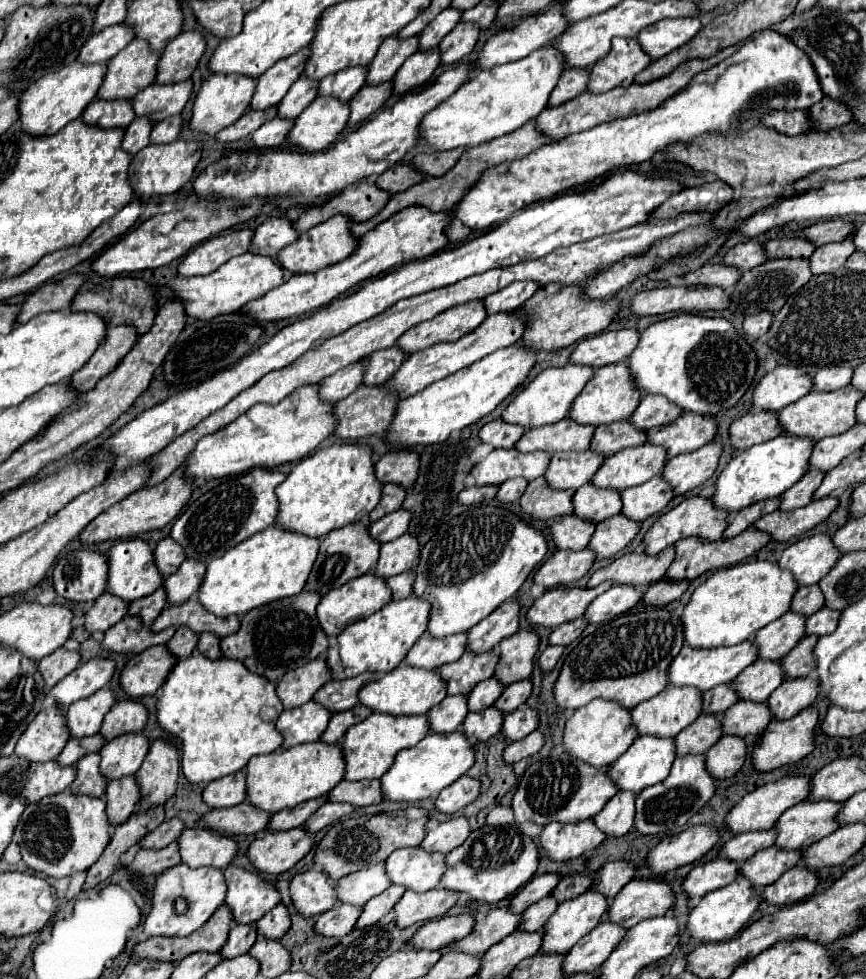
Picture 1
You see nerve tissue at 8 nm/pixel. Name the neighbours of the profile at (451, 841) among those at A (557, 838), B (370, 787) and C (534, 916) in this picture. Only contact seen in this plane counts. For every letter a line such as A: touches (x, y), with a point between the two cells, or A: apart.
A: apart
B: apart
C: apart

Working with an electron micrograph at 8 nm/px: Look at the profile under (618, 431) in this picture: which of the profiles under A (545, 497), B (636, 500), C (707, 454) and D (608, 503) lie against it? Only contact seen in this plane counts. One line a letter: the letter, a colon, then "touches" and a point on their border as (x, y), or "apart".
A: apart
B: apart
C: apart
D: apart

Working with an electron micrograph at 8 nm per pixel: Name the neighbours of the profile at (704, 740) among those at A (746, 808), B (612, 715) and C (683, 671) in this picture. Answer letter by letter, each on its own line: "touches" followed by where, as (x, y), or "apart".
A: apart
B: apart
C: apart

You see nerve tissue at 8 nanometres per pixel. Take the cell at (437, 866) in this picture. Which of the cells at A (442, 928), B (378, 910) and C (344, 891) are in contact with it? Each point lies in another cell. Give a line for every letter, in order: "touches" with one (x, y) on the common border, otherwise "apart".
A: apart
B: touches (399, 886)
C: touches (386, 875)

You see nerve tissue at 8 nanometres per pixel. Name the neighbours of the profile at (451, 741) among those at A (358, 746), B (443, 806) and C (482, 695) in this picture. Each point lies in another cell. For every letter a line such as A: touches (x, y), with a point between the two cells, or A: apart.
A: touches (402, 749)
B: touches (448, 785)
C: apart

